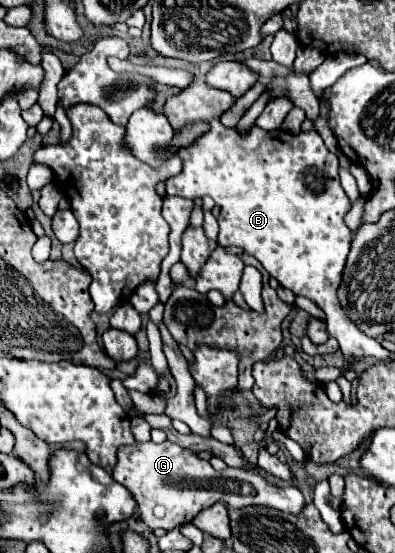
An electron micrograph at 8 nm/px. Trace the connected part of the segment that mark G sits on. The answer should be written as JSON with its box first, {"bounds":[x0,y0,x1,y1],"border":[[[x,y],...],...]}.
{"bounds":[113,440,305,530],"border":[[[169,440],[161,444],[143,442],[125,446],[119,452],[119,462],[113,470],[113,478],[133,494],[139,516],[151,530],[171,530],[175,526],[189,524],[203,508],[209,508],[215,502],[223,502],[231,508],[267,506],[295,516],[299,516],[305,508],[305,498],[295,486],[275,486],[261,476],[239,468],[217,472],[207,460],[201,460],[195,452],[171,444]]]}

